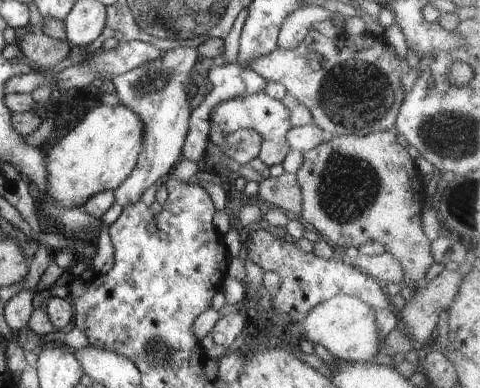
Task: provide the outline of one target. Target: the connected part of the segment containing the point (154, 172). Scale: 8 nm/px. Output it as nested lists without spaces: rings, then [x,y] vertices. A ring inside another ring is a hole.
[[[179,45],[170,48],[158,59],[146,61],[142,65],[117,75],[111,79],[119,103],[139,115],[144,126],[142,149],[131,174],[115,189],[117,201],[123,209],[125,205],[140,202],[140,195],[158,179],[168,176],[168,171],[180,160],[181,149],[189,132],[191,114],[189,85],[192,69],[201,60],[196,48]]]

